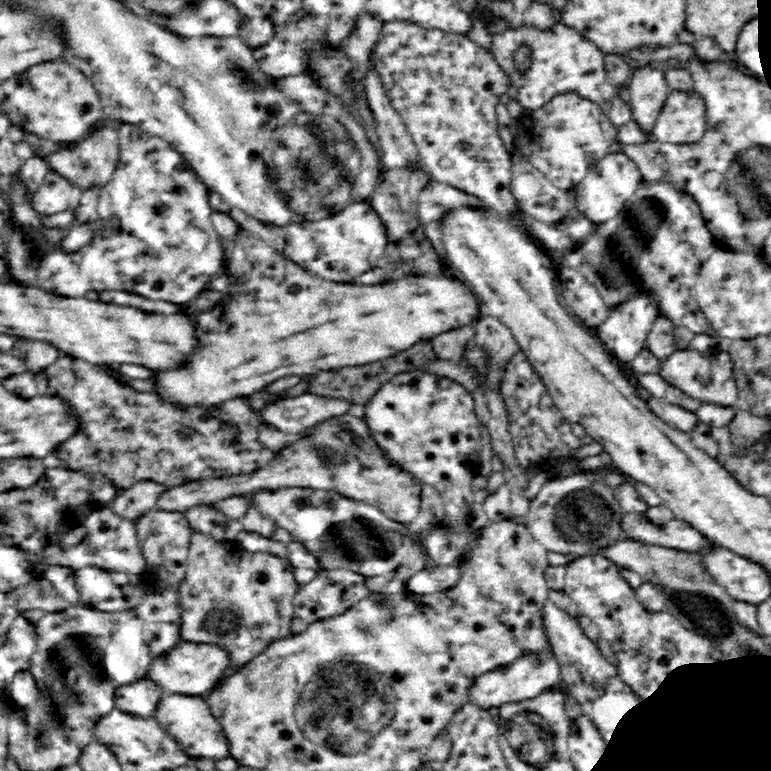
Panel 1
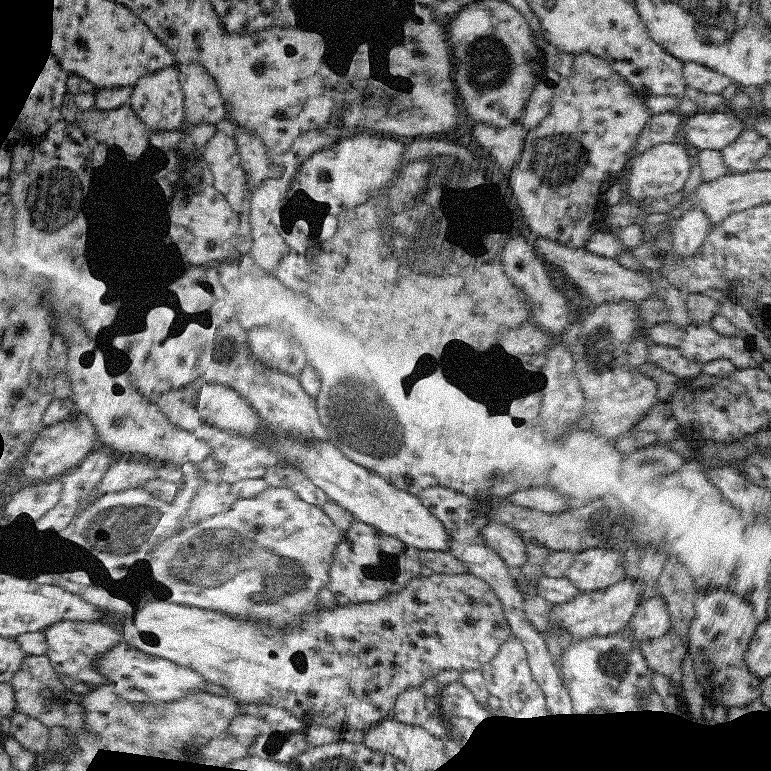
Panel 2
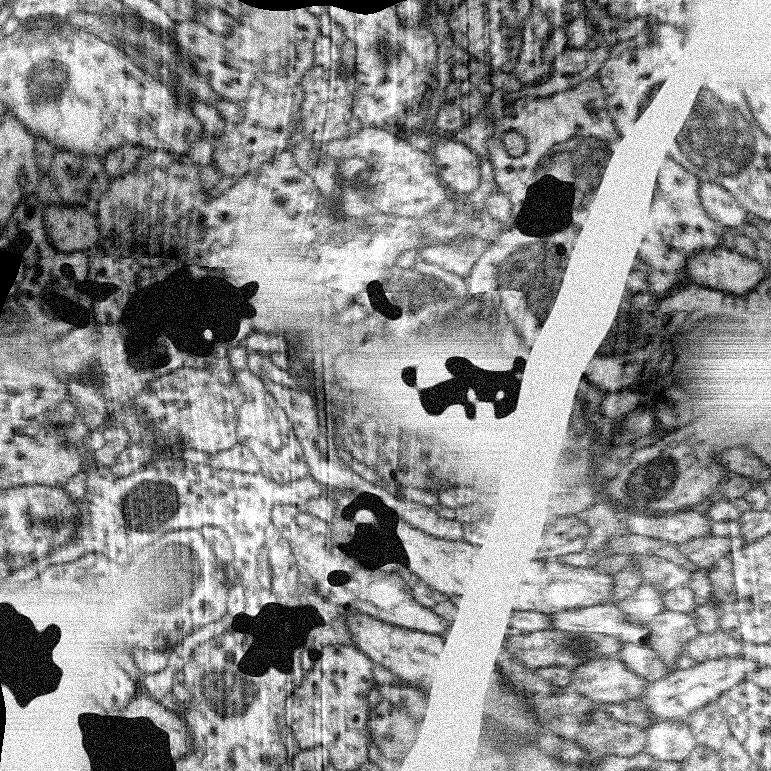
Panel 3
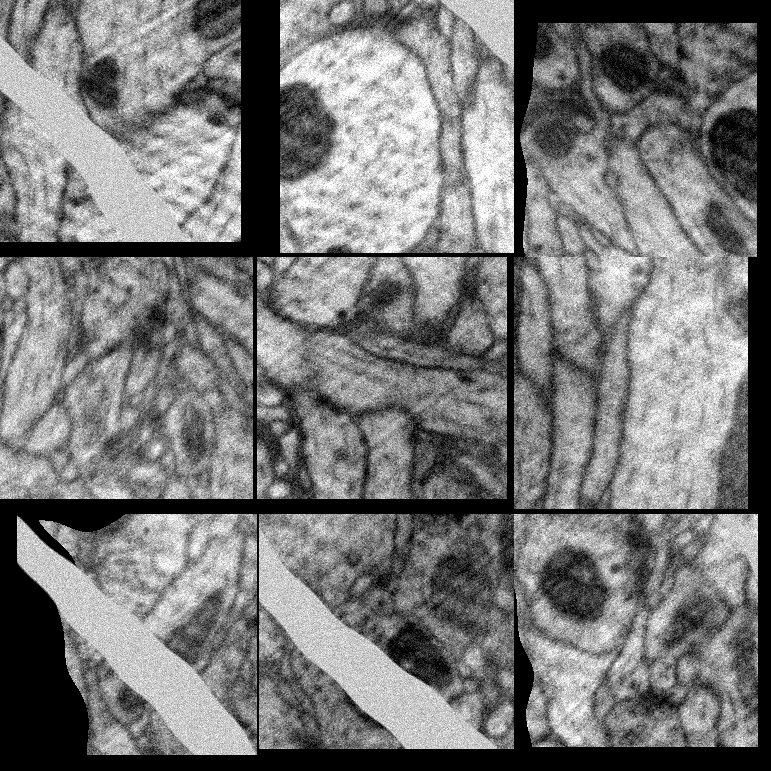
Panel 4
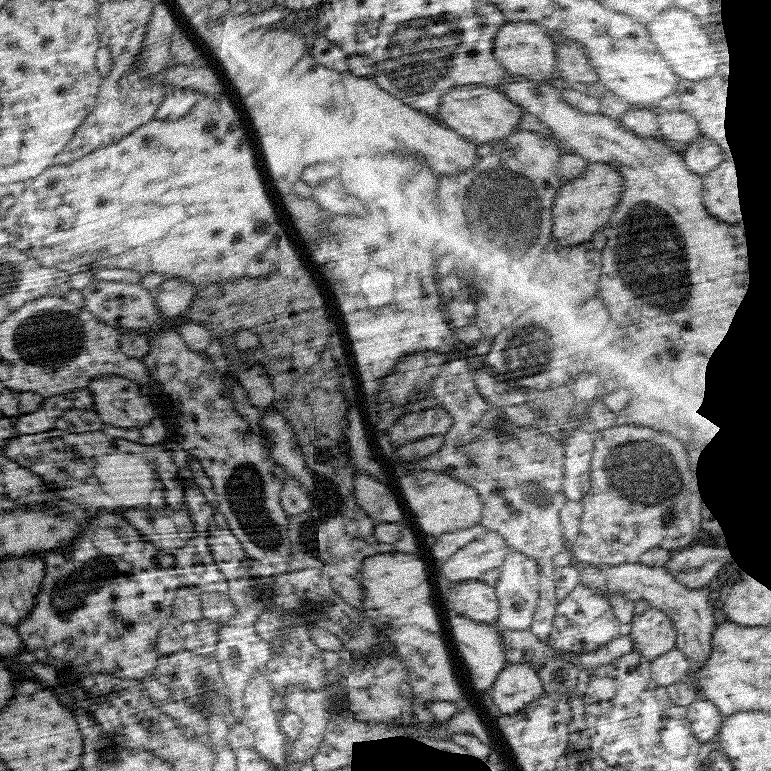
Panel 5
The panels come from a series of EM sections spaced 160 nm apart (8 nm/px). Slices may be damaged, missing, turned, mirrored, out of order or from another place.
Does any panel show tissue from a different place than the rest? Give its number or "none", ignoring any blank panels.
4

